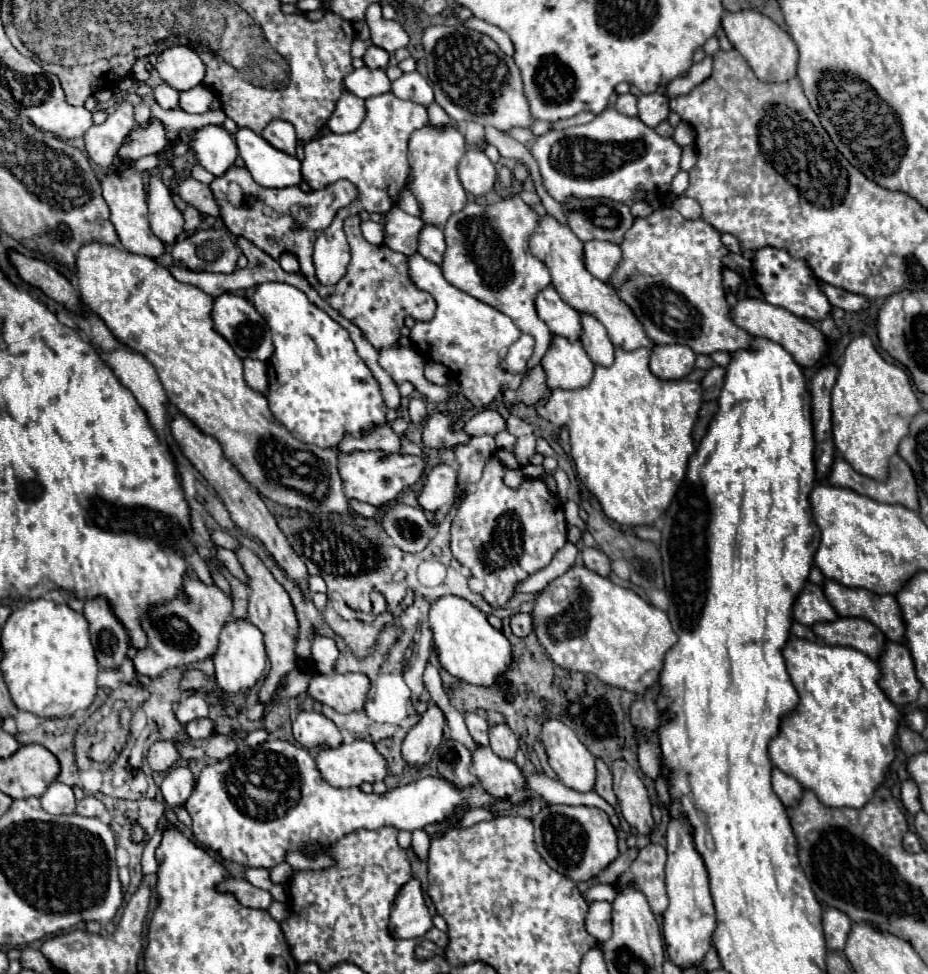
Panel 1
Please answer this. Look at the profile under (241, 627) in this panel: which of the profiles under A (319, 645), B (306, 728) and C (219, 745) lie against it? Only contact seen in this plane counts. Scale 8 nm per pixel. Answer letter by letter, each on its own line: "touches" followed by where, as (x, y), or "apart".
A: apart
B: apart
C: apart

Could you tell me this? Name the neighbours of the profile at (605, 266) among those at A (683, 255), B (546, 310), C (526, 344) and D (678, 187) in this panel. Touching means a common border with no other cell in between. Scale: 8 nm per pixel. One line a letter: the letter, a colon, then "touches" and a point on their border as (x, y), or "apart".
A: touches (620, 264)
B: apart
C: apart
D: apart

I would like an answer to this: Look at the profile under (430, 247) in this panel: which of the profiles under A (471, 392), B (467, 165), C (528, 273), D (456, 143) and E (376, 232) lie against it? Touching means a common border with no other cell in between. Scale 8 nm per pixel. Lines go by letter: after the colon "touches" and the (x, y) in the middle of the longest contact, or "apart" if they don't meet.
A: touches (428, 260)
B: apart
C: touches (445, 244)
D: touches (434, 224)
E: apart

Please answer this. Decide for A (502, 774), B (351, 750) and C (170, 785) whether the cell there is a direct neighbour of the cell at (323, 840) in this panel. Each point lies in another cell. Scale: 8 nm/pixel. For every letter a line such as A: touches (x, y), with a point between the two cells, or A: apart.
A: touches (488, 792)
B: touches (326, 780)
C: touches (190, 794)

